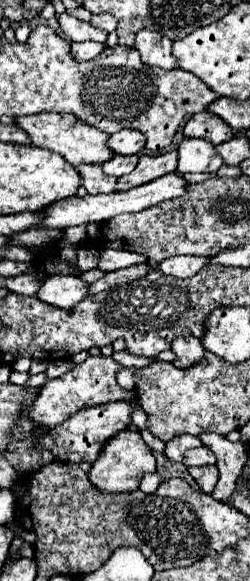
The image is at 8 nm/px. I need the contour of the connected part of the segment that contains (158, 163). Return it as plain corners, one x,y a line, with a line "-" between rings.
169,151
163,155
141,155
137,167
133,169
133,173
123,175
119,179
119,191
143,185
147,181
153,181
161,175
173,173
177,169
177,151

